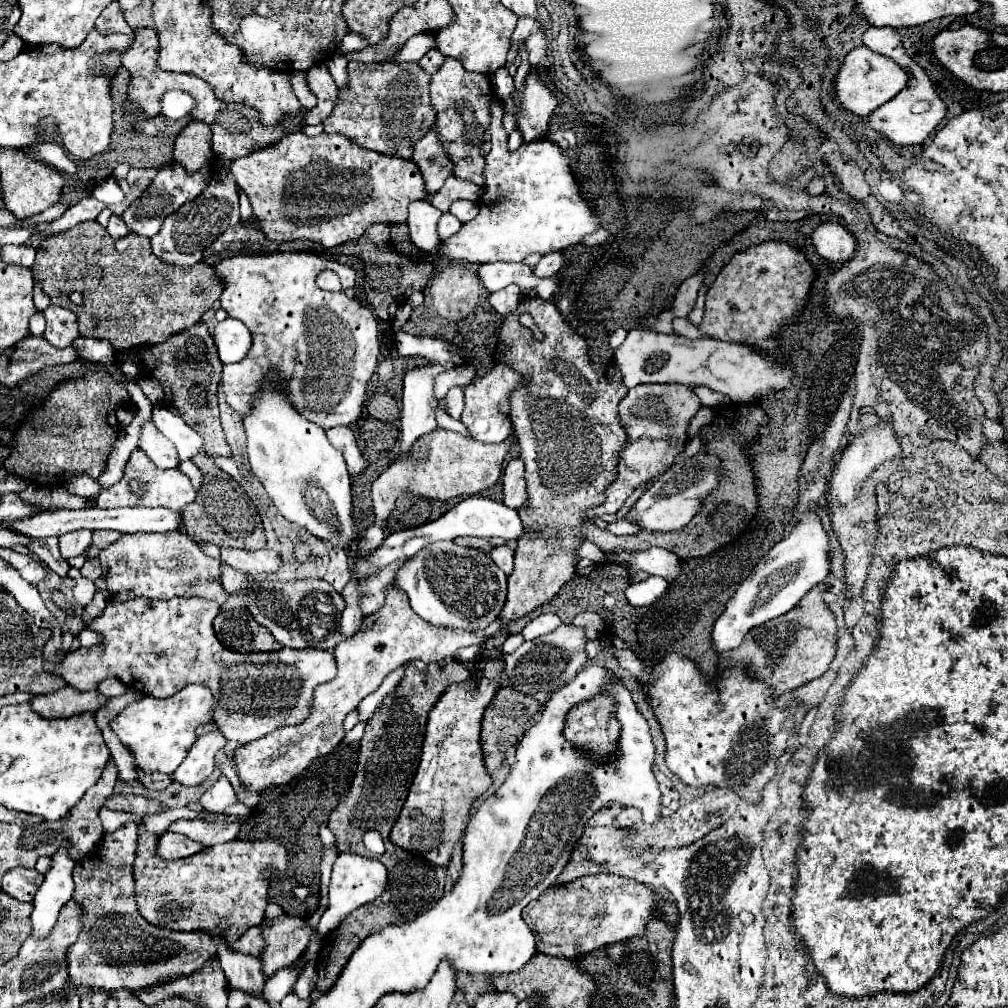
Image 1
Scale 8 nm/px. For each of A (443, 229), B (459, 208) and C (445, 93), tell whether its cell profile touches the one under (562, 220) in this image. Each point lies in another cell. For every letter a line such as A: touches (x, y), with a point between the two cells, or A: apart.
A: touches (452, 234)
B: touches (475, 216)
C: touches (490, 141)

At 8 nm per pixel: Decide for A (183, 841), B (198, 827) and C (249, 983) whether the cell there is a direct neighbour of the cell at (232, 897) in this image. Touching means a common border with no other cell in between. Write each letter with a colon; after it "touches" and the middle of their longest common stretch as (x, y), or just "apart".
A: touches (172, 859)
B: touches (220, 843)
C: touches (225, 931)

